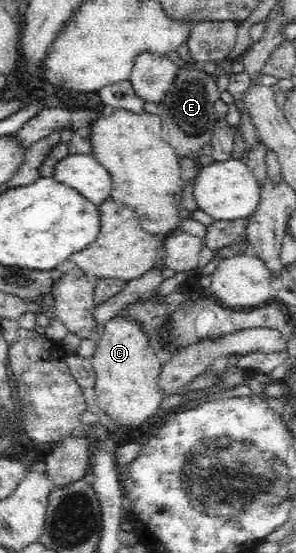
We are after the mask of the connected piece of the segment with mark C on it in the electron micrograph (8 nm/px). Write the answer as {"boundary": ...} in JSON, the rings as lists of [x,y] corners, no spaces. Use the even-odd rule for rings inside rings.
{"boundary":[[[121,312],[109,319],[101,329],[101,335],[98,337],[95,345],[95,352],[92,355],[92,363],[96,374],[95,395],[97,406],[118,422],[119,429],[126,427],[127,432],[131,429],[138,429],[154,420],[154,417],[160,414],[160,404],[162,400],[172,393],[164,393],[159,389],[158,378],[161,372],[164,357],[156,351],[150,342],[148,336],[142,330],[140,322],[128,318]]]}

